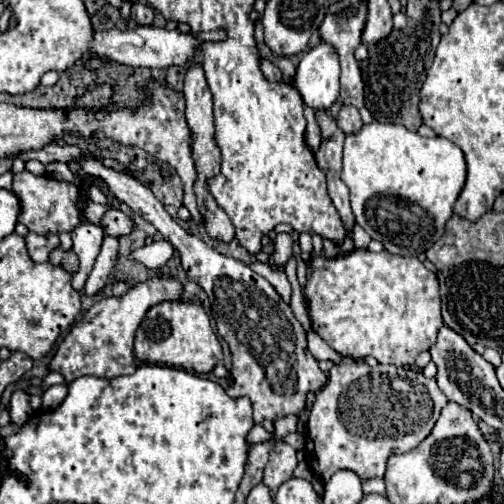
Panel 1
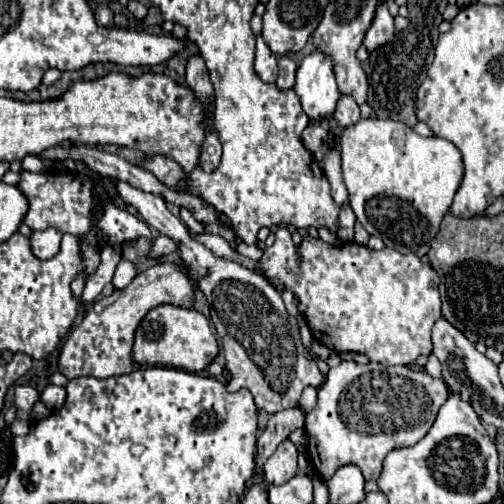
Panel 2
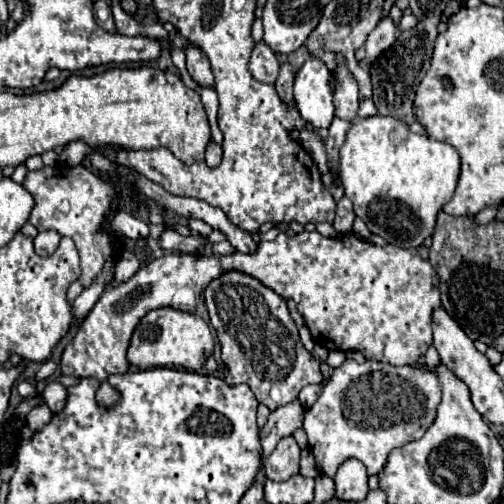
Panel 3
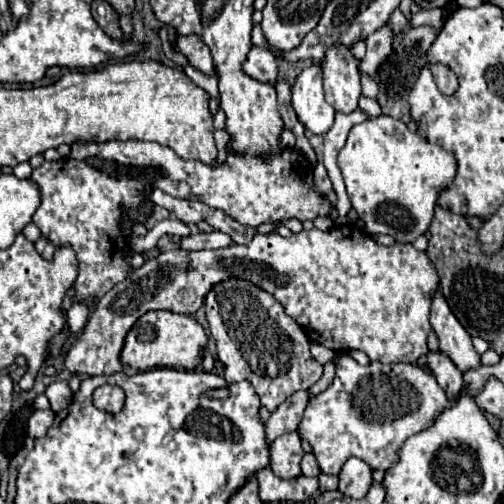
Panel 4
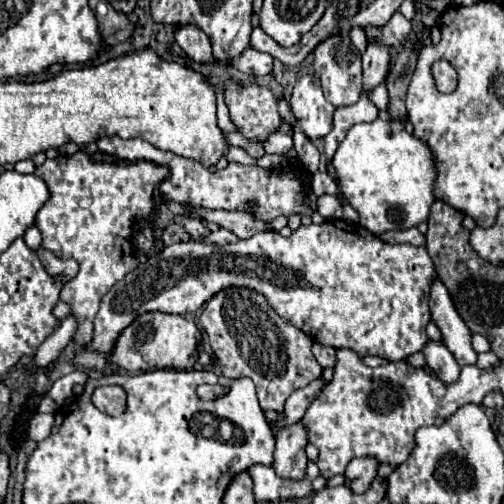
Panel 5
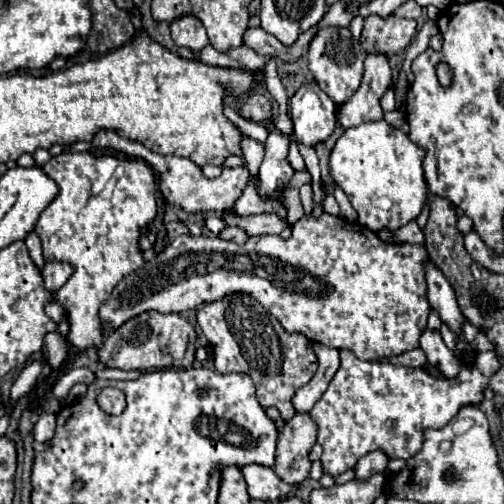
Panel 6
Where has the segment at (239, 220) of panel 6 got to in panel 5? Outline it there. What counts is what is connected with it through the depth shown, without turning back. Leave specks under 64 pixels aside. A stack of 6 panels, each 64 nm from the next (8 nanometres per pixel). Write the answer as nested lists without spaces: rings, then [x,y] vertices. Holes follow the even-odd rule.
[[[190,208],[192,216],[216,222],[222,228],[232,230],[238,238],[248,238],[254,236],[256,232],[266,232],[268,222],[256,220],[254,216],[248,216],[244,212],[228,212],[228,210],[204,210],[204,208]]]

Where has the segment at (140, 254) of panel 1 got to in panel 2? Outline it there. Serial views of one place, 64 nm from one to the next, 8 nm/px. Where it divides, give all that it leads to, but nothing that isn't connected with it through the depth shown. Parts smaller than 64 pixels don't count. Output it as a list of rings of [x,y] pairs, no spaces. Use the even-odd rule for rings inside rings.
[[[160,236],[160,238],[154,240],[154,246],[152,246],[152,250],[150,250],[150,256],[152,256],[152,258],[160,258],[160,256],[170,254],[170,252],[174,252],[174,250],[178,250],[178,244],[176,244],[172,238],[168,238],[168,236]]]

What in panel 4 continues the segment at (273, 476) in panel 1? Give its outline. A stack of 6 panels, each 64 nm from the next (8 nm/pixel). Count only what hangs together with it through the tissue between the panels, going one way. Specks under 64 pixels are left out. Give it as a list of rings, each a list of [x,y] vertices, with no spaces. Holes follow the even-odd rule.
[[[286,432],[284,436],[278,436],[272,442],[272,458],[270,468],[280,478],[296,478],[302,474],[300,460],[304,456],[300,434],[298,432]]]

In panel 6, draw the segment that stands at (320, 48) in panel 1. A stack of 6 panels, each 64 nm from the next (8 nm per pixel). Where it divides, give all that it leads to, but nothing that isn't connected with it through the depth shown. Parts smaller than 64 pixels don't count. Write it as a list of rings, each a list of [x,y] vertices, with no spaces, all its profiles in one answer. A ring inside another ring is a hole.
[[[316,82],[304,84],[290,100],[290,118],[296,140],[304,146],[316,146],[336,128],[336,104]]]

